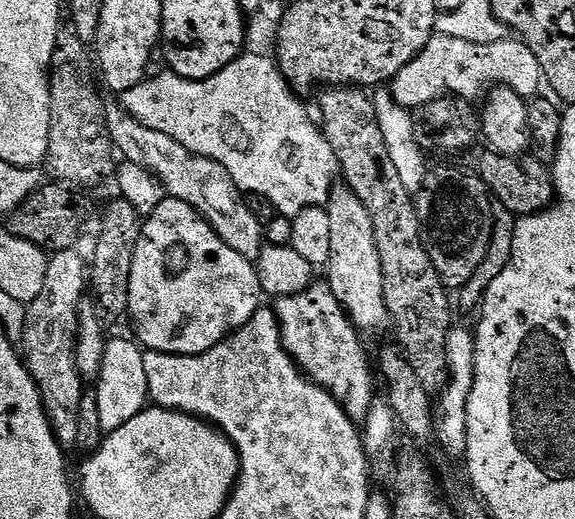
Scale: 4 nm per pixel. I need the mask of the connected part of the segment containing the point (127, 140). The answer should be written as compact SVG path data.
M105 104L105 123L109 139L112 140L115 152L130 165L142 167L151 173L164 187L169 197L178 199L190 207L211 225L212 230L223 239L238 255L256 259L266 244L265 230L262 221L252 214L247 205L245 194L235 185L234 179L218 163L197 157L189 149L181 147L174 139L162 137L150 131L140 121L135 121L123 104Z

